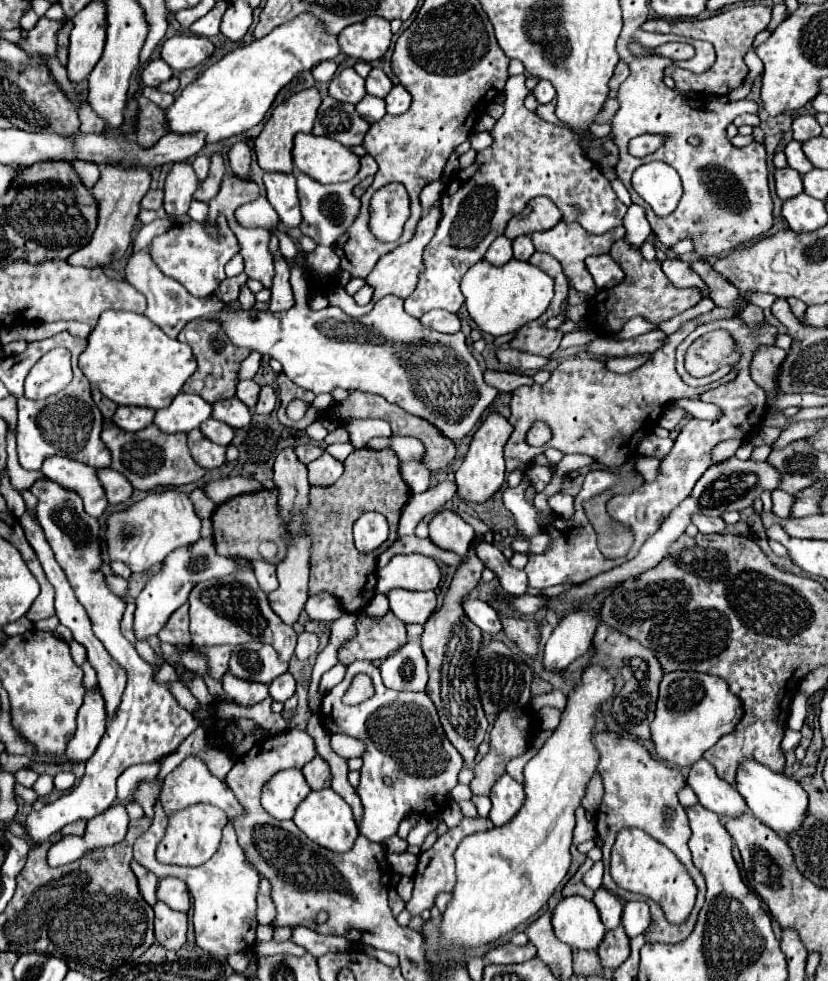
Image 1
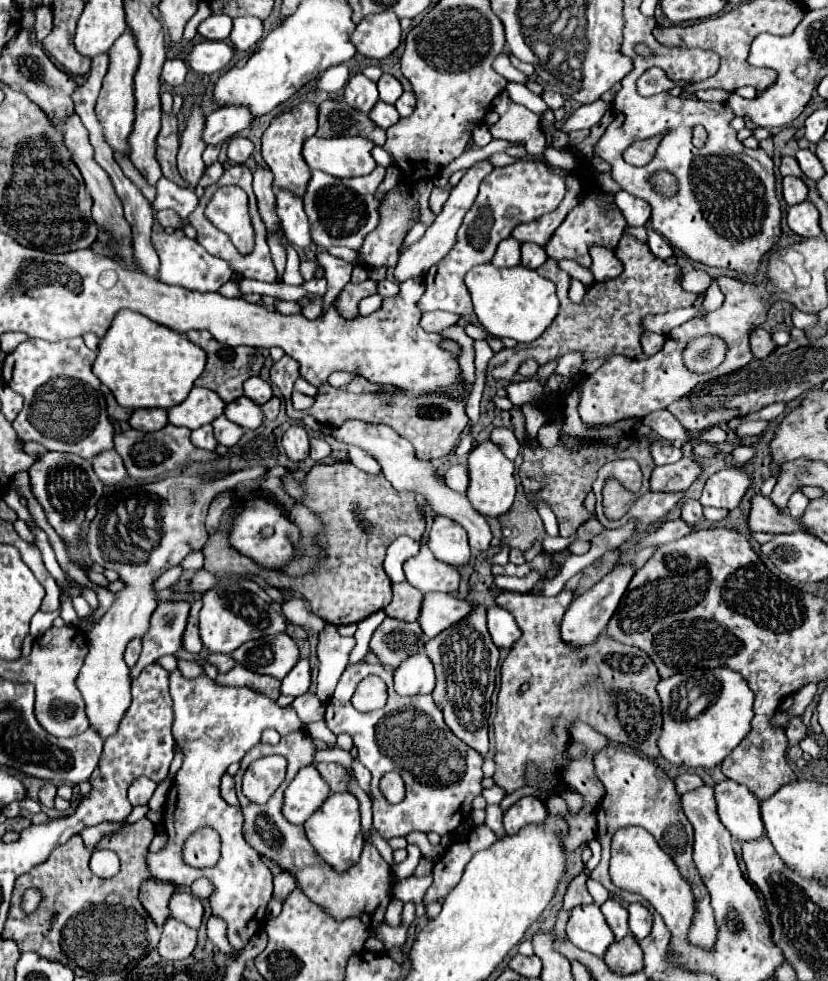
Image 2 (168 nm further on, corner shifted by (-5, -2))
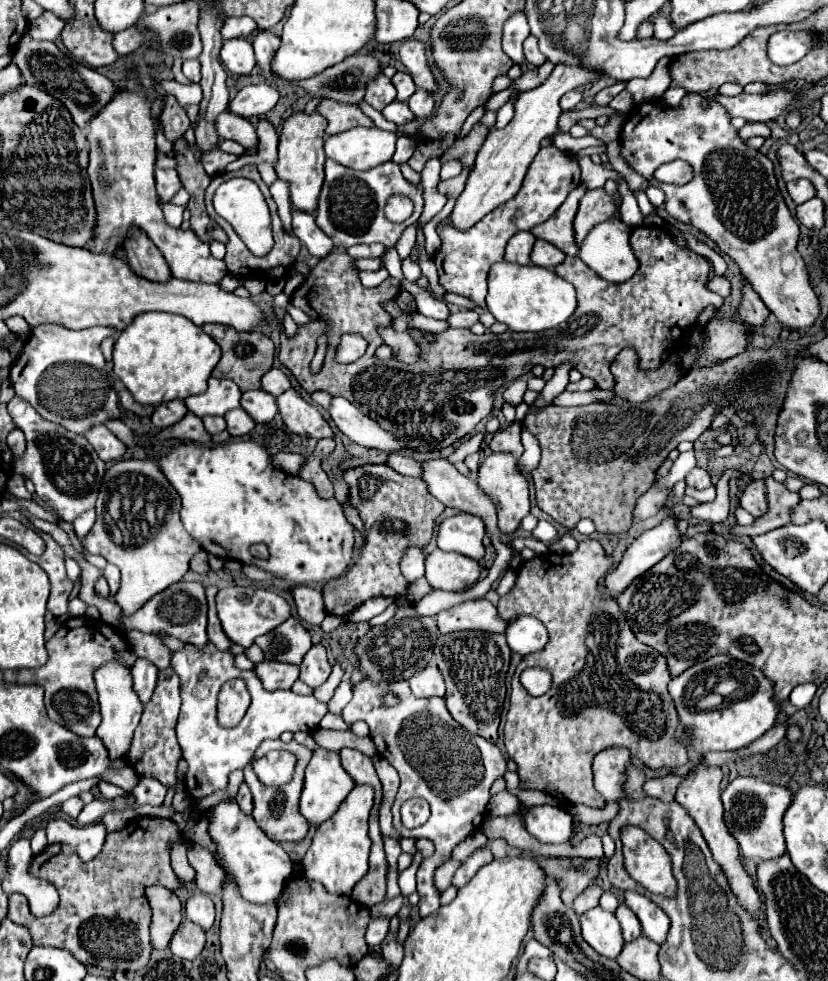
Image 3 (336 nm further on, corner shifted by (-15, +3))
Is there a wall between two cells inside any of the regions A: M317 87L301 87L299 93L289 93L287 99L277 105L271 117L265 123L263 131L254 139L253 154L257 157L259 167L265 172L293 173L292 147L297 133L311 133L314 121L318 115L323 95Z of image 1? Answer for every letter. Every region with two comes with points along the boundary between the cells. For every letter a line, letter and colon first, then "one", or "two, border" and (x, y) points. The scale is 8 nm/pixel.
A: one

